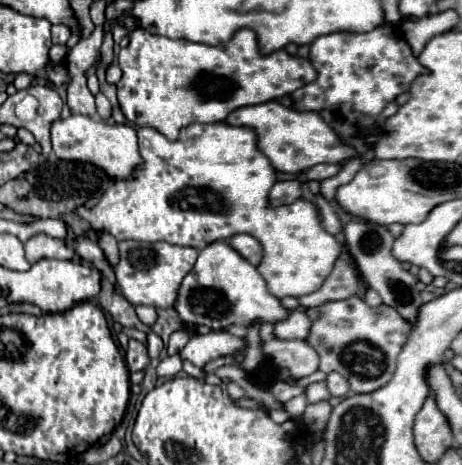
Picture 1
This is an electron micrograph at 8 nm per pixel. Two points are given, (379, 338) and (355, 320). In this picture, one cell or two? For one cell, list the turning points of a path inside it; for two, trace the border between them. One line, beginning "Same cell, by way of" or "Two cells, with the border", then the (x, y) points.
Same cell, by way of (367, 328)

